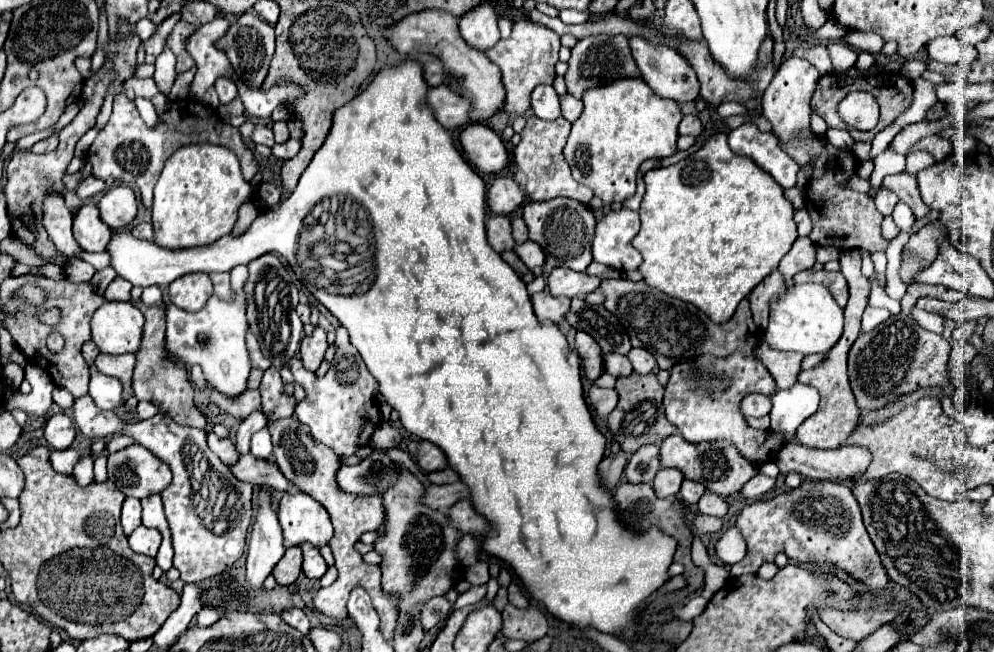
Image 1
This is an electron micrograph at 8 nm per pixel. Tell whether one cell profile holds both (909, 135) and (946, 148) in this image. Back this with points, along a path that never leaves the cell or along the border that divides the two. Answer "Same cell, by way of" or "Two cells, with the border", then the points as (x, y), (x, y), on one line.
Two cells, with the border (906, 155), (906, 152), (916, 142), (918, 142), (918, 140), (921, 140), (926, 136), (939, 134)

